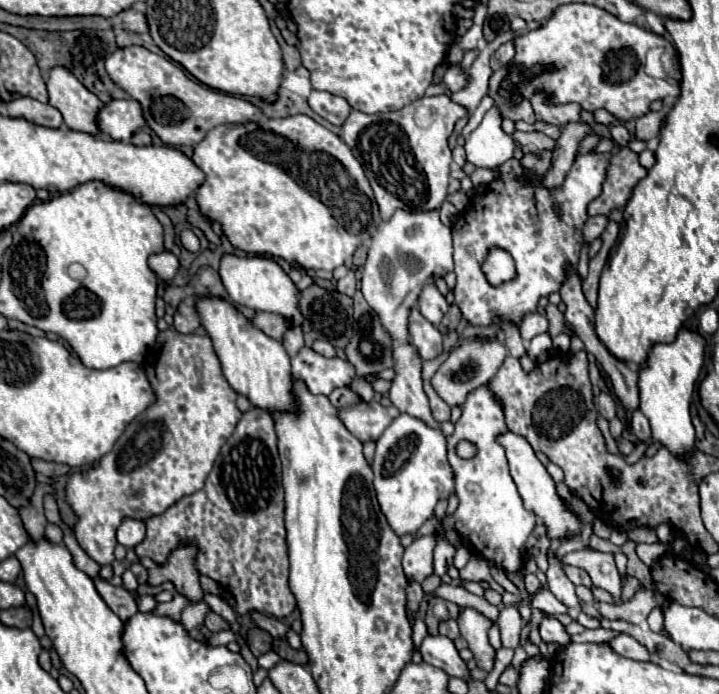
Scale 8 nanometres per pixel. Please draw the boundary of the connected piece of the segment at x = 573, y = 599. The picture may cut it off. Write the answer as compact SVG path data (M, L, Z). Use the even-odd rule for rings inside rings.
M549 553L549 569L547 569L547 587L549 591L565 605L569 611L581 609L581 599L575 595L575 585L563 573L563 563Z

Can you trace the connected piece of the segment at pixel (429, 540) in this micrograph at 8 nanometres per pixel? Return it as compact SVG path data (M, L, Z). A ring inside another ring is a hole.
M435 535L415 539L403 555L403 569L409 581L423 583L423 579L433 575L433 547L437 543Z

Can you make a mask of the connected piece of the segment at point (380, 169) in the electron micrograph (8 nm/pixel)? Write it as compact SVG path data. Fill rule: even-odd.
M435 95L421 97L419 101L413 101L405 105L399 111L391 113L375 113L367 115L363 111L351 111L349 117L343 123L343 139L351 147L355 159L363 165L367 179L375 191L375 201L379 205L381 217L387 221L395 213L395 209L437 209L447 197L447 183L449 183L449 165L451 165L451 149L449 149L449 137L455 129L455 123L459 117L465 117L467 109L453 103L448 95Z

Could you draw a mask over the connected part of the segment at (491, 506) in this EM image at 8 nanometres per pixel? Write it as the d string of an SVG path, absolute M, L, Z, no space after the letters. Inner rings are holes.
M489 383L473 389L467 395L459 421L455 423L455 433L447 437L449 463L455 469L455 493L459 495L459 509L443 521L443 527L457 529L471 553L497 563L497 567L503 567L505 571L519 571L525 541L535 527L535 515L523 509L523 499L519 497L515 481L509 475L505 449L497 441L497 437L505 431L507 425L503 405L491 391ZM459 441L473 443L477 447L477 453L471 459L461 459L457 455Z

